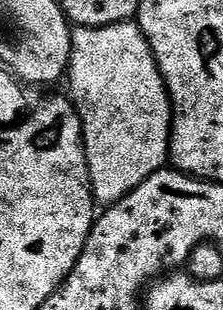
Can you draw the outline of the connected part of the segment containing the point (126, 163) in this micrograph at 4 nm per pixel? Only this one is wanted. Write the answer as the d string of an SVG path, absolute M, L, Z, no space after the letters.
M129 21L126 23L106 25L105 27L76 27L72 32L72 52L70 53L70 61L68 62L67 83L69 89L72 90L70 92L72 104L76 106L76 112L84 130L84 152L86 153L86 161L88 162L88 176L92 182L92 198L97 204L114 204L122 197L130 194L134 189L138 189L138 185L142 185L142 181L146 181L146 177L165 170L166 164L170 159L168 146L172 141L172 102L168 96L168 90L164 87L164 78L158 69L158 61L146 41L139 23Z

